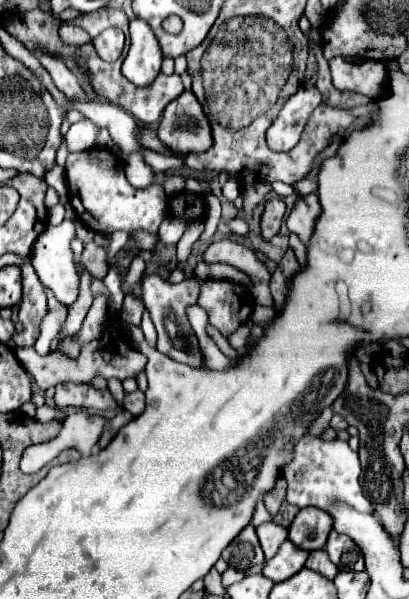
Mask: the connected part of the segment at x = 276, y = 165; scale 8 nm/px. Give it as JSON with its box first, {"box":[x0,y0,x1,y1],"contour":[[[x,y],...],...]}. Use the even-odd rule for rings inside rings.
{"box":[185,104,375,212],"contour":[[[321,104],[313,116],[309,118],[301,142],[289,150],[289,152],[273,152],[267,148],[265,142],[265,132],[267,128],[239,128],[239,132],[213,132],[213,144],[207,152],[203,154],[189,154],[185,158],[185,164],[191,170],[203,172],[203,170],[217,170],[217,172],[227,172],[229,176],[237,176],[241,192],[243,192],[243,210],[251,212],[259,200],[265,198],[265,194],[271,190],[271,182],[281,180],[285,184],[295,184],[297,180],[305,178],[311,170],[313,158],[327,148],[327,144],[333,142],[335,134],[343,128],[343,134],[347,134],[347,128],[357,120],[357,118],[367,118],[367,114],[375,112],[375,104],[367,104],[367,106],[359,106],[359,108],[351,108],[349,112],[341,110],[341,108],[333,108],[327,104]]]}

